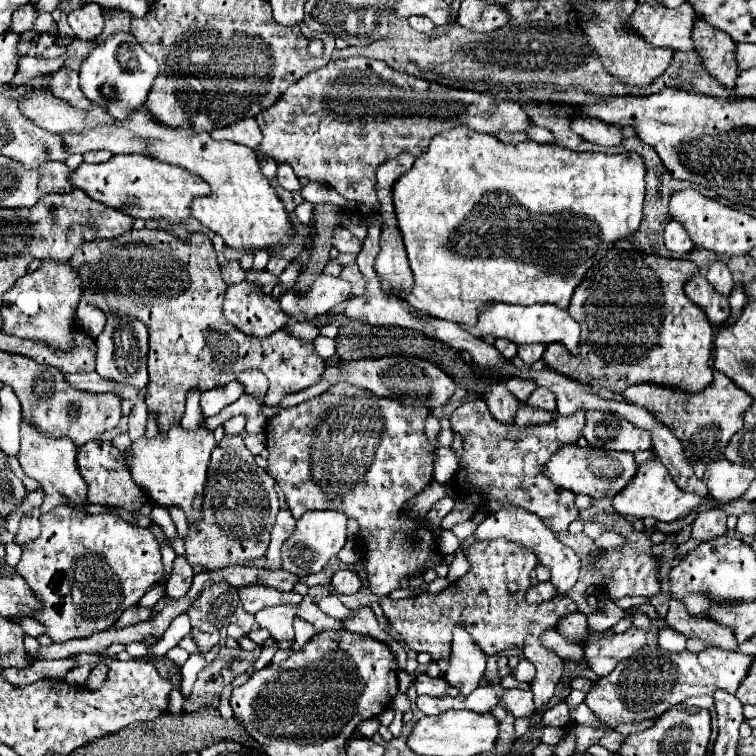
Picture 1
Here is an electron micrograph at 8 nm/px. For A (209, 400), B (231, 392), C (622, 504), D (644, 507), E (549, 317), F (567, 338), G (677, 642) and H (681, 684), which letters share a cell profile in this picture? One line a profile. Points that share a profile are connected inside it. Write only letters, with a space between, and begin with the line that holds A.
A B
C D
E F
G
H

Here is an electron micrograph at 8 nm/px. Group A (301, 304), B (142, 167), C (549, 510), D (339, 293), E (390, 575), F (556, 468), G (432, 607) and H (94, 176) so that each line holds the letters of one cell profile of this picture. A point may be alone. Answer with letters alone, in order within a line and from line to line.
A D
B H
C
E
F
G

